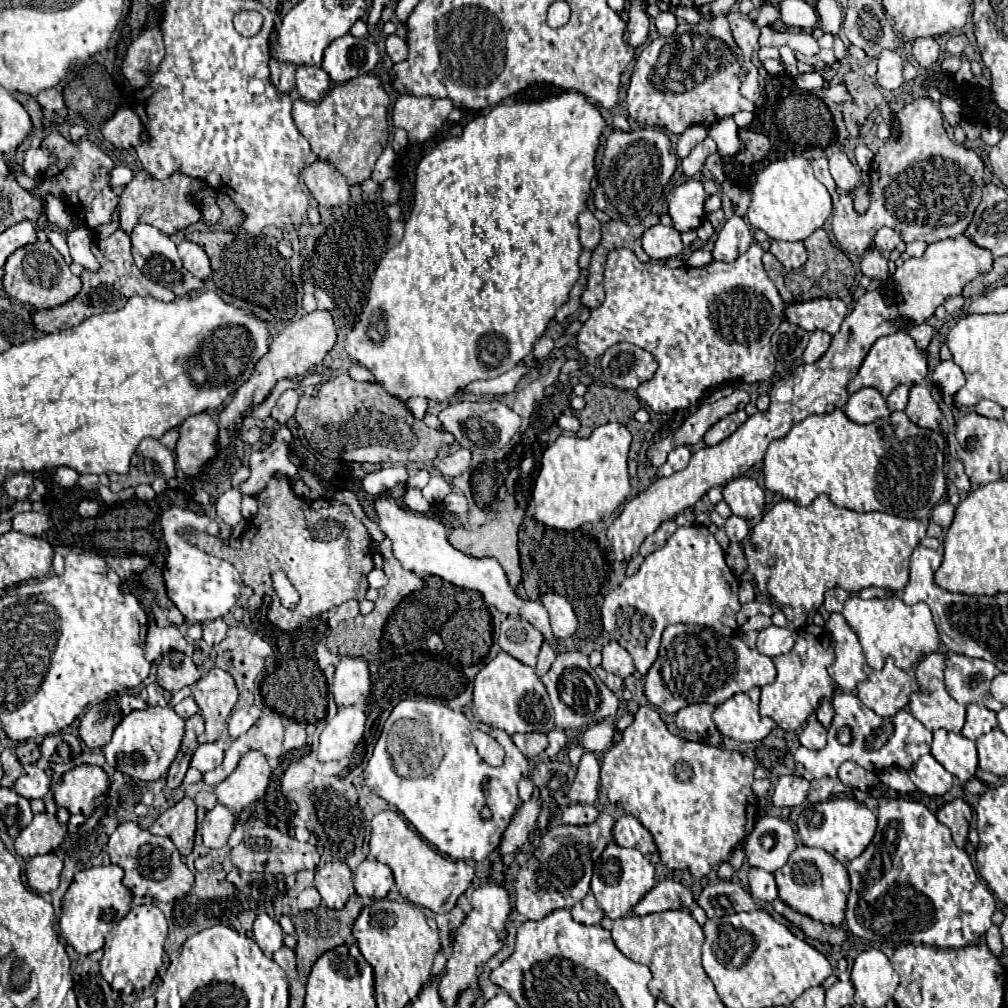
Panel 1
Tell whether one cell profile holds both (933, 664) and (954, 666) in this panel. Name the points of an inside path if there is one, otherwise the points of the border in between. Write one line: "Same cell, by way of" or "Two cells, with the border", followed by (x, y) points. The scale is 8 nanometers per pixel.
Two cells, with the border (946, 654), (944, 671), (945, 688), (947, 689), (947, 692), (949, 692), (949, 694), (959, 704), (962, 704), (966, 707)

